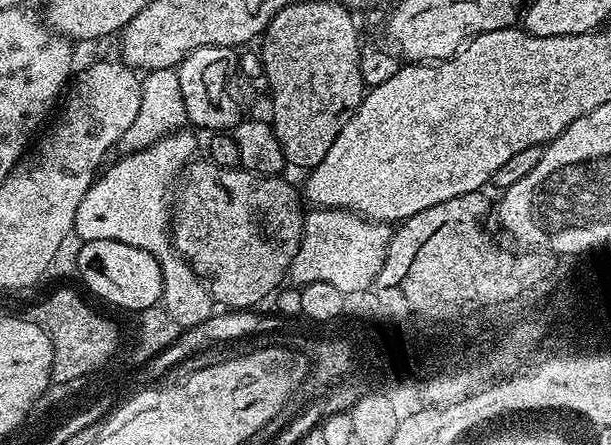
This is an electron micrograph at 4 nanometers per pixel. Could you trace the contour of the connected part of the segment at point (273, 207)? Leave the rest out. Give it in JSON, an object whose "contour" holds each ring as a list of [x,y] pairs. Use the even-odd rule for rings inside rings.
{"contour":[[[207,158],[194,159],[180,177],[175,188],[175,199],[171,204],[173,247],[189,263],[191,270],[195,270],[195,274],[203,282],[205,289],[208,290],[209,297],[218,305],[225,304],[221,306],[229,310],[256,309],[258,307],[256,304],[260,300],[267,299],[269,295],[270,299],[282,287],[283,281],[288,277],[289,267],[295,258],[295,250],[299,250],[299,242],[301,241],[301,226],[303,223],[303,207],[301,208],[301,204],[303,205],[303,200],[298,189],[296,192],[281,176],[256,176],[254,172],[246,172],[242,167],[224,168],[223,166],[215,166],[215,162],[211,162]]]}

